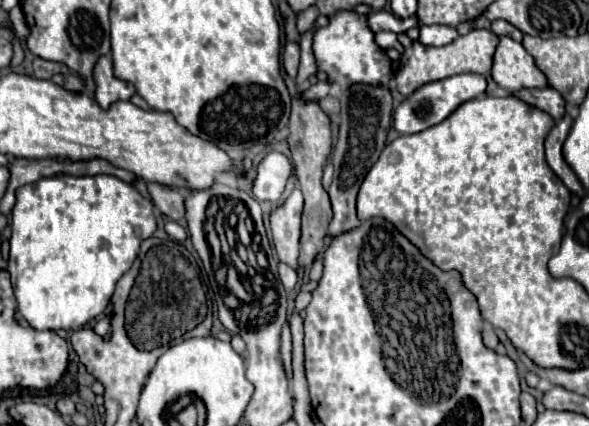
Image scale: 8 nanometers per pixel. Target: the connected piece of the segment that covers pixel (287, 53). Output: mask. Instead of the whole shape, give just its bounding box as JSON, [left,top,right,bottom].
[284,42,300,76]

